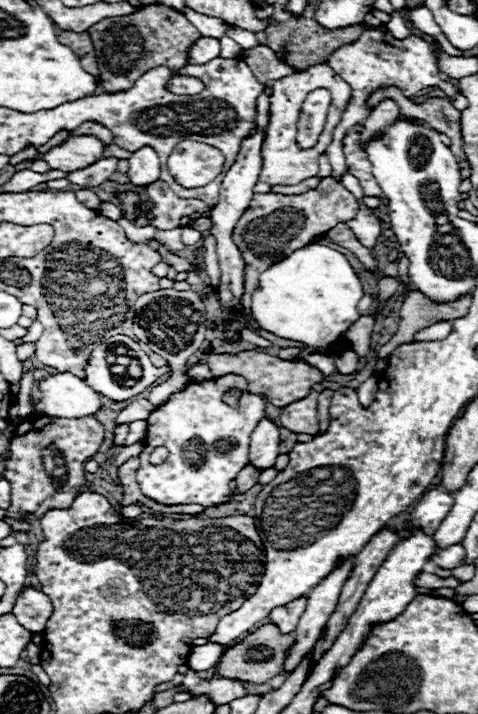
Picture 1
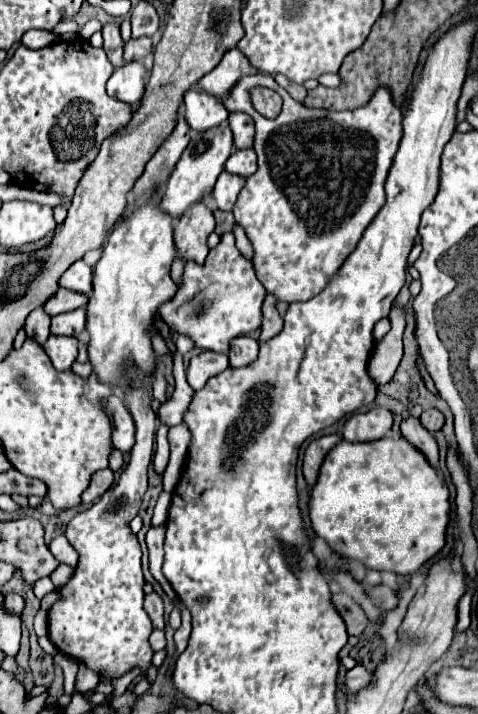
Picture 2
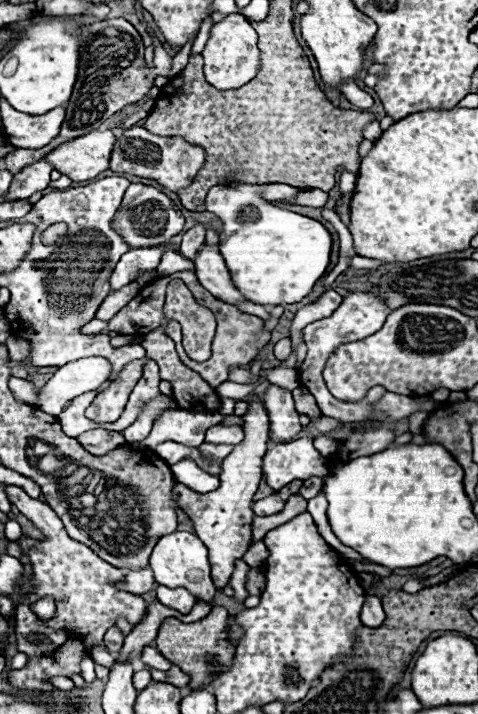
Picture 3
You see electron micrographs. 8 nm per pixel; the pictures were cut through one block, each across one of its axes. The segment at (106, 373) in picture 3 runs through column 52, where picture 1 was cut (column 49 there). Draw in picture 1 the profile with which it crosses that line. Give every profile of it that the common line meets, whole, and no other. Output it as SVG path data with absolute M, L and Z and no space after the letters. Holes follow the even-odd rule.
M70 372L50 374L38 380L40 400L38 414L58 418L84 418L100 410L100 394L96 394L84 380Z

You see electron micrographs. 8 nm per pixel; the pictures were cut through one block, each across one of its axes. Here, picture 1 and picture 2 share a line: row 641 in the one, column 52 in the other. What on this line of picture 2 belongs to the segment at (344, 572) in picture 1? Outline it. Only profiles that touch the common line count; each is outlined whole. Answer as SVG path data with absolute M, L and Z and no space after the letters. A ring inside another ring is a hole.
M58 288L58 292L54 296L50 296L50 300L42 308L44 308L44 312L48 312L48 316L56 316L56 314L64 314L64 312L82 308L82 306L86 306L86 302L88 302L86 296L66 290L66 288Z

